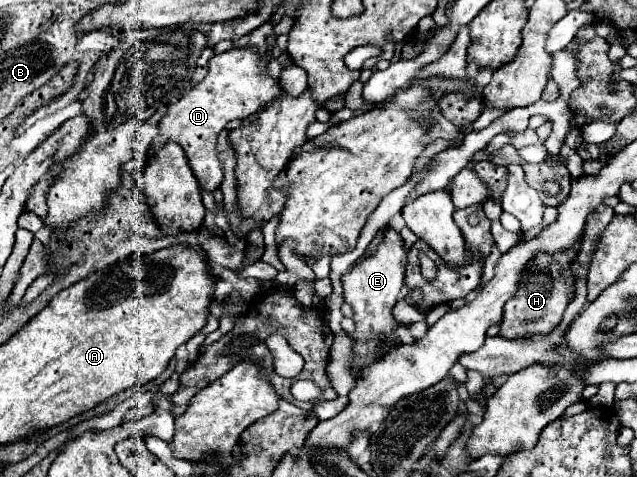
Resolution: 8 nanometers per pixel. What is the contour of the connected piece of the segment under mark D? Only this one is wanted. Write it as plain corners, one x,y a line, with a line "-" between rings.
231,49
221,55
213,55
209,71
201,83
189,89
177,103
167,107
167,115
159,121
159,135
151,143
151,153
157,153
165,143
173,141
183,147
187,163
199,181
203,191
215,191
223,181
221,161
217,157
217,135
227,123
235,119
247,119
259,111
261,103
273,101
283,93
277,79
269,77
267,69
261,71
263,57
253,49

